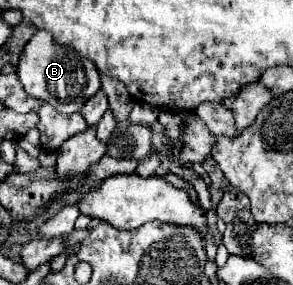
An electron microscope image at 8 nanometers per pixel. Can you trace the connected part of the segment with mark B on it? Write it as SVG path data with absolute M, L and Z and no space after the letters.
M36 31L26 43L24 51L20 53L16 75L30 97L50 103L64 115L80 111L80 107L100 89L100 73L96 71L96 65L80 57L76 51L54 43L48 31Z

